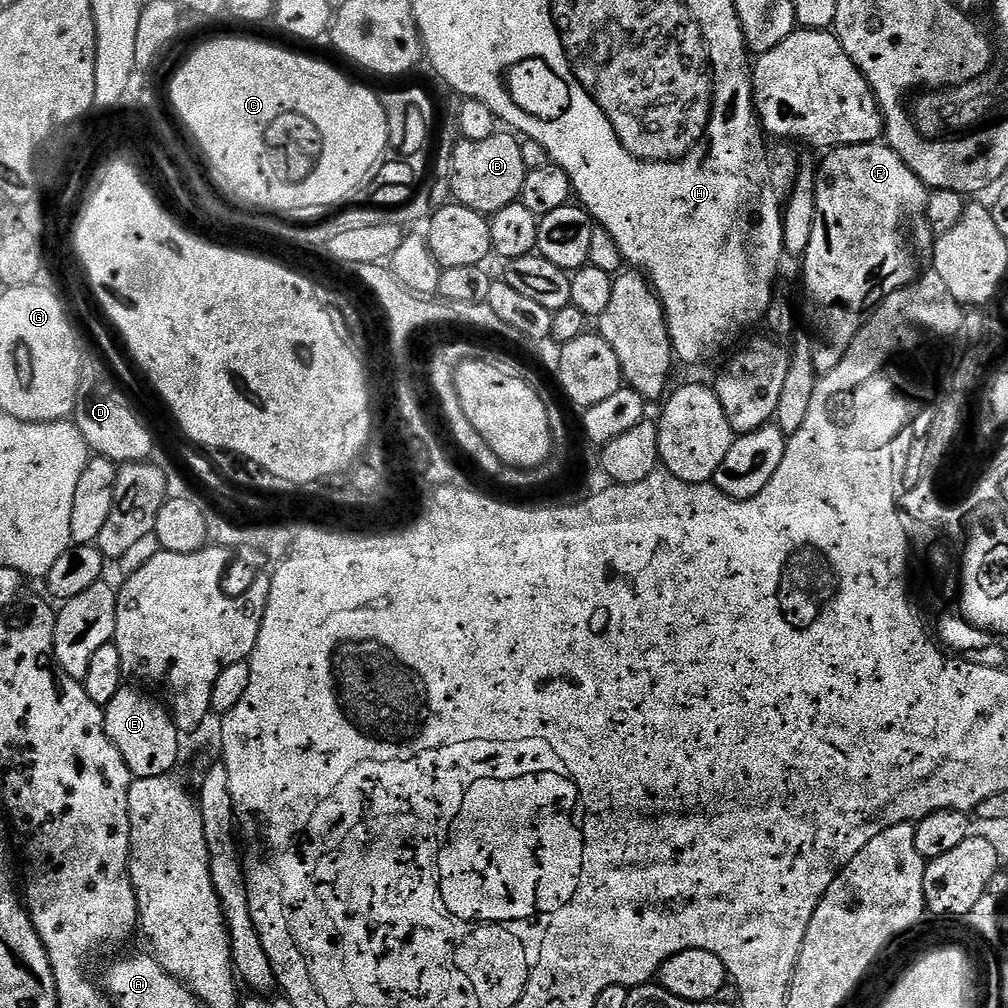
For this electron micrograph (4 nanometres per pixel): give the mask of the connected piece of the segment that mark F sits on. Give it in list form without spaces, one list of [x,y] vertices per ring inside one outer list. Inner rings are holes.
[[[887,143],[851,144],[845,148],[833,148],[825,156],[828,157],[825,160],[821,159],[816,169],[814,230],[810,233],[810,246],[806,246],[802,257],[802,263],[804,263],[804,300],[808,303],[808,324],[812,327],[810,332],[814,337],[812,362],[817,373],[820,374],[834,370],[834,366],[838,366],[838,362],[842,362],[850,342],[854,342],[854,338],[860,333],[860,327],[864,324],[866,317],[879,305],[881,300],[888,297],[891,292],[897,292],[900,288],[908,288],[913,283],[911,280],[919,274],[920,267],[931,261],[934,243],[934,233],[928,223],[927,214],[930,189],[928,185],[921,182],[918,174],[914,174],[914,170],[910,170],[910,166],[906,166],[906,162],[902,162],[899,154],[888,147]]]

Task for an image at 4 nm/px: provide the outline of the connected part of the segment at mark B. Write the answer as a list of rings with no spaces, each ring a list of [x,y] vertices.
[[[498,130],[490,138],[482,138],[482,142],[461,139],[459,143],[452,148],[452,173],[448,176],[451,199],[455,203],[476,212],[493,214],[519,201],[528,167],[522,162],[520,140],[511,131]]]

